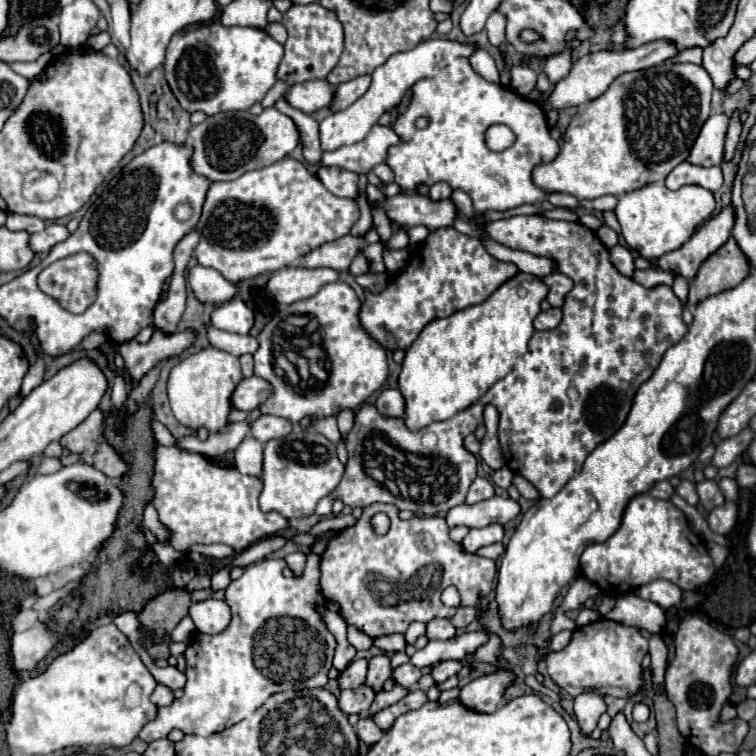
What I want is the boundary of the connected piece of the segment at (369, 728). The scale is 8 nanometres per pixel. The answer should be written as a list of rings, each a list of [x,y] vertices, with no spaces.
[[[360,718],[358,724],[356,724],[356,734],[358,734],[358,738],[362,742],[366,742],[368,746],[372,746],[372,744],[376,744],[382,738],[384,732],[370,718]]]

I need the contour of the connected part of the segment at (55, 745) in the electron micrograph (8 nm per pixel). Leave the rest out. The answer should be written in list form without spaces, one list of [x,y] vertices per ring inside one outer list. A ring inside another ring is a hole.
[[[112,622],[106,626],[98,626],[70,652],[58,656],[46,668],[46,672],[28,678],[14,690],[10,706],[12,716],[6,724],[6,744],[10,750],[20,750],[24,754],[50,754],[70,746],[128,746],[138,736],[142,726],[156,718],[158,708],[150,702],[150,694],[154,688],[156,680],[142,664],[130,640]]]

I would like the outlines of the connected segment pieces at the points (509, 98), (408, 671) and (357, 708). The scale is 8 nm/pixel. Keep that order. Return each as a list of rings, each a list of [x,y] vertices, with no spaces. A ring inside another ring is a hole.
[[[456,58],[452,64],[448,64],[432,78],[416,82],[412,86],[412,102],[408,110],[402,116],[398,116],[392,128],[400,136],[400,144],[388,148],[384,162],[392,168],[394,182],[400,186],[402,194],[414,194],[422,184],[432,186],[436,182],[448,182],[450,188],[460,188],[472,198],[476,212],[510,210],[522,204],[536,204],[544,200],[544,192],[536,188],[532,182],[532,168],[542,162],[552,162],[558,154],[558,142],[550,136],[544,110],[540,108],[538,102],[522,98],[512,88],[486,82],[472,70],[468,58]],[[420,116],[430,118],[430,124],[424,130],[418,130],[414,126],[414,122]],[[492,124],[506,124],[516,134],[516,142],[502,152],[492,152],[484,140],[484,134]]]
[[[408,662],[408,664],[402,664],[400,668],[396,668],[396,670],[392,672],[394,682],[398,682],[400,686],[404,686],[404,688],[408,688],[408,690],[416,688],[420,676],[422,676],[422,672],[420,672],[416,666],[412,666],[410,662]]]
[[[362,684],[356,690],[342,690],[338,702],[344,714],[360,714],[362,710],[368,710],[374,702],[374,692],[366,684]]]

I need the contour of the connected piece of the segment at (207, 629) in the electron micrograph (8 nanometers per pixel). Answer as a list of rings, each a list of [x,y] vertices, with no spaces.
[[[204,600],[190,606],[190,618],[198,632],[202,634],[220,634],[228,628],[228,622],[232,620],[232,612],[228,610],[228,604],[222,600]]]

